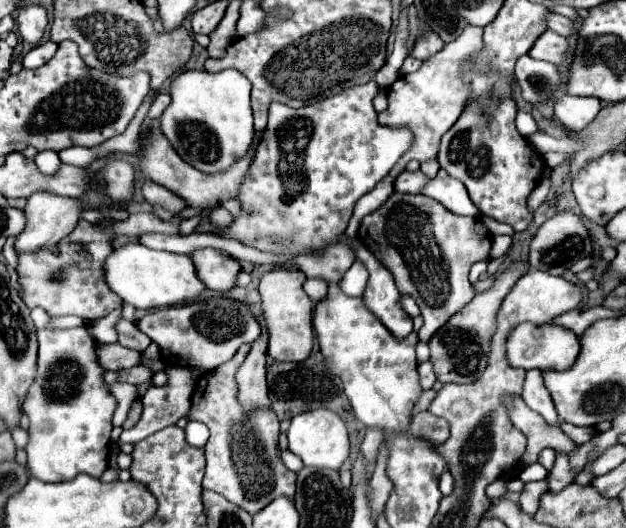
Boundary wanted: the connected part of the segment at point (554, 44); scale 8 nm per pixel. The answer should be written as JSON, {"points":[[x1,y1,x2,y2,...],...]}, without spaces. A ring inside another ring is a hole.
{"points":[[546,31,544,35,538,37,528,55,534,59,544,59,554,65,560,65,566,57,566,51,568,51,568,41,554,31]]}

